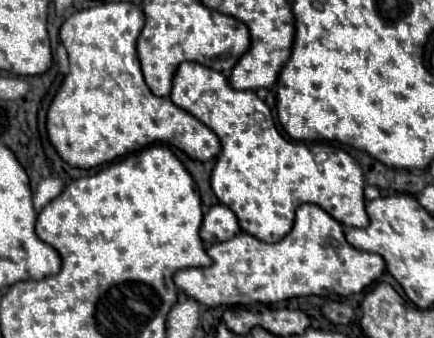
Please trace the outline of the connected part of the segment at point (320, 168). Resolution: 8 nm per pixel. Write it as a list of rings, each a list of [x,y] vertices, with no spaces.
[[[183,62],[169,98],[219,136],[221,154],[211,174],[211,188],[219,202],[235,212],[247,234],[263,242],[279,242],[291,230],[297,206],[305,202],[321,206],[345,226],[369,226],[361,166],[330,143],[285,140],[273,124],[269,106],[253,90],[235,90],[225,74],[197,62]]]

